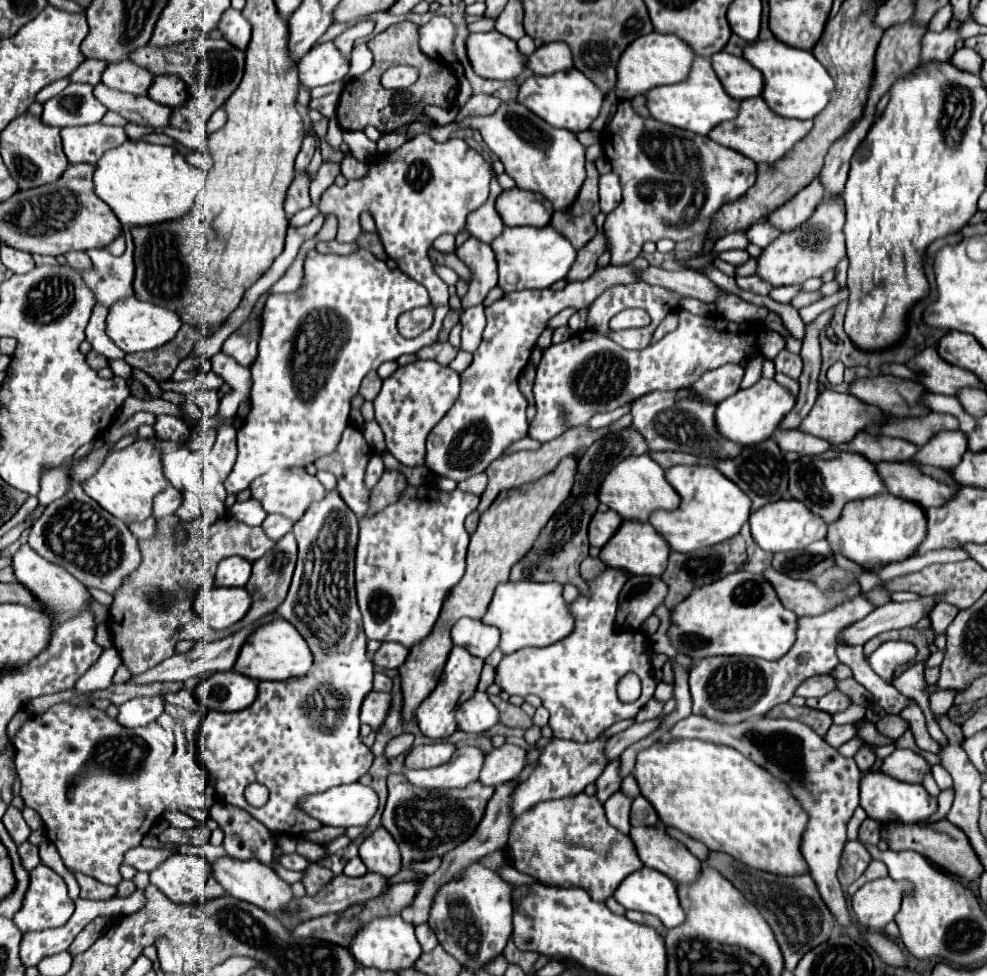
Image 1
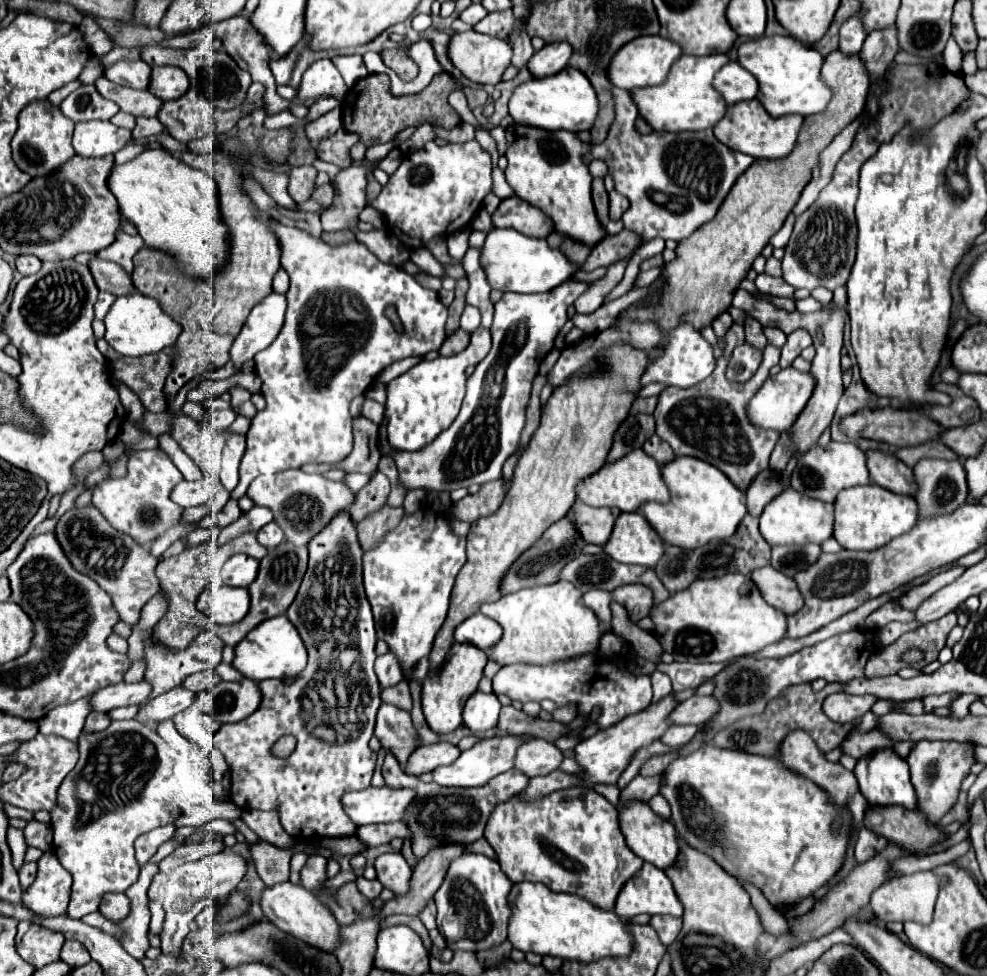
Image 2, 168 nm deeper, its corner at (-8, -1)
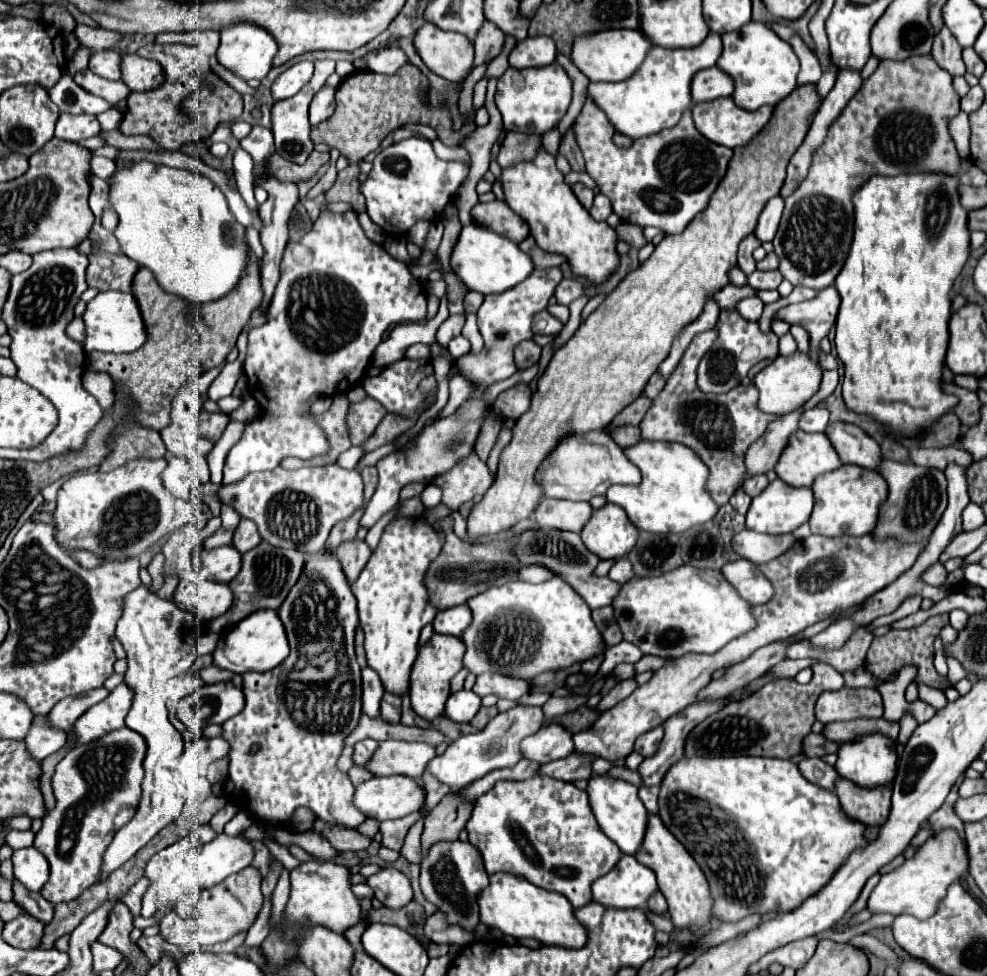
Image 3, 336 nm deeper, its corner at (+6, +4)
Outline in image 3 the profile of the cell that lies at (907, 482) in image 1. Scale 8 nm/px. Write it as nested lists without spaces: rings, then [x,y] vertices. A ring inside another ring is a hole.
[[[833,423],[827,427],[827,437],[831,439],[839,459],[849,465],[859,465],[869,471],[879,473],[881,465],[881,449],[875,439],[871,439],[863,429],[857,425],[847,423]]]

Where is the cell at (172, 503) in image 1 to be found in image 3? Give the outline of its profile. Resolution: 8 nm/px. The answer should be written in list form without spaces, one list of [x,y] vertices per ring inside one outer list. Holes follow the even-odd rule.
[[[169,457],[167,469],[161,473],[163,485],[181,499],[189,499],[189,491],[191,491],[191,479],[187,475],[189,463],[185,459],[179,457]]]

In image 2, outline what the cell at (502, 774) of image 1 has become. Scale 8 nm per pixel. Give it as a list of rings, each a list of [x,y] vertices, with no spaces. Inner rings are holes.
[[[533,738],[517,750],[515,768],[525,772],[527,776],[545,776],[557,770],[563,762],[563,752],[547,740]]]

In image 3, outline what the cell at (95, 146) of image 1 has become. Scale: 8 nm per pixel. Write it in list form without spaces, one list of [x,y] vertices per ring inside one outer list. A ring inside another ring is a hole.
[[[61,113],[57,119],[55,127],[55,137],[77,143],[89,137],[95,137],[101,133],[101,125],[97,117],[87,117],[87,115],[71,115],[71,113]]]

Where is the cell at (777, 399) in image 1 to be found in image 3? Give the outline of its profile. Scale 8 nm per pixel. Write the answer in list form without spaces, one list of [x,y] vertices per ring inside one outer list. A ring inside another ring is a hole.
[[[795,351],[789,357],[775,357],[769,367],[759,371],[753,379],[753,385],[759,391],[757,409],[771,415],[783,415],[785,411],[793,411],[793,407],[801,407],[805,401],[811,399],[811,395],[819,389],[821,383],[821,367],[813,363],[807,353]]]

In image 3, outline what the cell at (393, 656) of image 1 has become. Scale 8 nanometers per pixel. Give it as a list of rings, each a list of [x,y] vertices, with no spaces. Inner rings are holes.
[[[371,667],[363,669],[363,713],[379,715],[379,703],[383,695],[383,683]]]

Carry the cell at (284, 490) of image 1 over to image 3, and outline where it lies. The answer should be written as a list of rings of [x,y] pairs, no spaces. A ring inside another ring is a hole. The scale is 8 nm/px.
[[[339,465],[297,471],[275,467],[273,471],[249,473],[237,483],[221,485],[217,497],[221,503],[233,505],[241,517],[255,521],[263,541],[275,547],[297,547],[297,551],[307,553],[323,549],[331,527],[363,505],[363,481],[357,471],[347,471]]]

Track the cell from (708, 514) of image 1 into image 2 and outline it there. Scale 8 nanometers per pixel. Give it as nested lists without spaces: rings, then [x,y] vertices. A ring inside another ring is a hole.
[[[677,456],[671,460],[671,464],[661,466],[661,472],[671,492],[671,500],[667,504],[647,502],[643,508],[639,508],[639,512],[667,544],[699,548],[713,538],[729,538],[741,518],[747,514],[743,492],[719,468],[699,458]]]

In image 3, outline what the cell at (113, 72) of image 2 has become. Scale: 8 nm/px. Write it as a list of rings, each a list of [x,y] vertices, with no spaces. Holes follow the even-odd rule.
[[[99,51],[91,53],[89,69],[105,79],[119,81],[121,79],[121,55],[117,51]]]

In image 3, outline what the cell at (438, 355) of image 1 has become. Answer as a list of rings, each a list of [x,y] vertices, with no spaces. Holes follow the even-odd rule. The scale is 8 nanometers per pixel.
[[[449,315],[449,319],[439,327],[439,331],[435,335],[437,337],[437,343],[445,347],[453,337],[461,335],[463,323],[465,323],[465,315]]]

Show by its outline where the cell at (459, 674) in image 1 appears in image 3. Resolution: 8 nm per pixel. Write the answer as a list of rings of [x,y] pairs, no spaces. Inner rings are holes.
[[[435,633],[431,641],[419,649],[419,655],[411,669],[411,685],[409,685],[411,707],[419,717],[433,721],[435,717],[443,715],[445,701],[451,695],[451,687],[449,687],[451,679],[463,669],[463,655],[465,655],[465,643],[453,635]]]

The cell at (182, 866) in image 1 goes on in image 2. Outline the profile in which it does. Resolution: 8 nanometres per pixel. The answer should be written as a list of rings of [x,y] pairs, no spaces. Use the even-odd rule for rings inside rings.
[[[231,850],[227,852],[219,852],[219,854],[211,854],[207,858],[201,858],[197,862],[187,862],[177,866],[167,880],[167,888],[163,892],[163,910],[165,910],[165,922],[163,922],[163,932],[161,932],[161,950],[165,954],[175,956],[177,960],[181,958],[181,944],[185,940],[185,936],[189,934],[189,930],[193,928],[193,920],[195,916],[215,904],[215,900],[221,900],[225,896],[229,896],[237,884],[243,880],[243,876],[247,874],[247,860]]]

